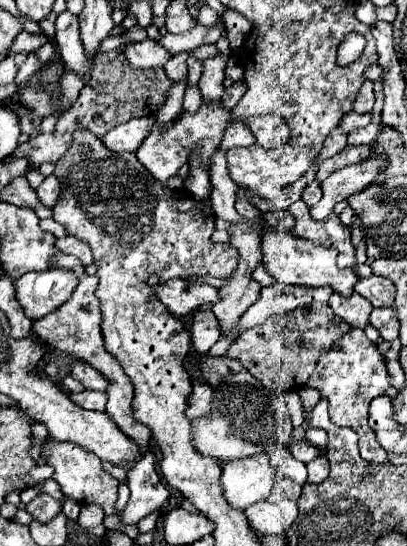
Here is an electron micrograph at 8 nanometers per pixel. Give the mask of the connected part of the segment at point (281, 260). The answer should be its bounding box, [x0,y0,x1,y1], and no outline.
[261,228,357,294]

